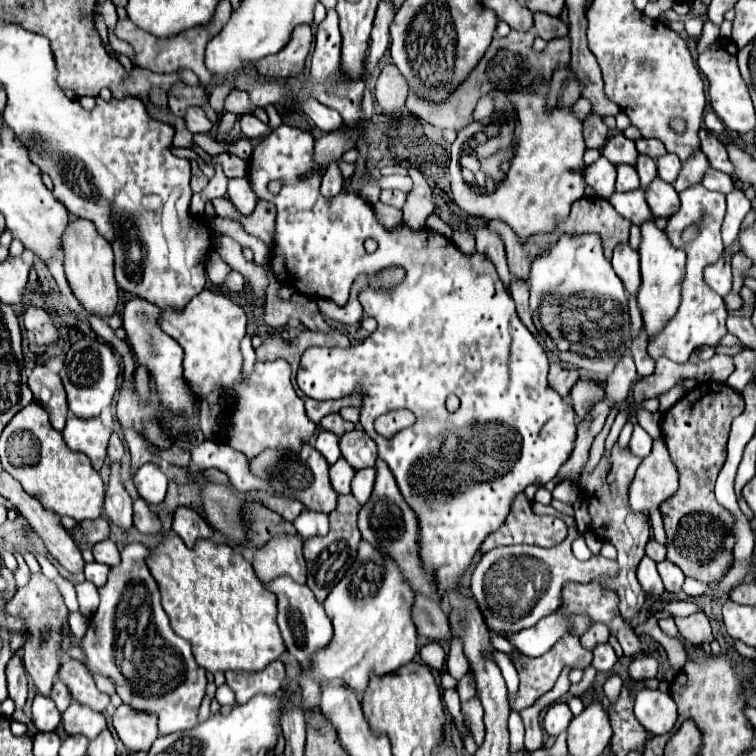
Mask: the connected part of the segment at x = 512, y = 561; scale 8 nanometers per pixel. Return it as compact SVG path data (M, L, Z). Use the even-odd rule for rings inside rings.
M534 503L534 513L546 513L564 519L568 525L568 537L564 543L558 543L550 549L492 549L486 555L482 555L482 561L476 565L472 573L472 593L474 599L484 615L484 621L490 629L498 633L512 633L518 629L526 629L536 625L542 617L554 613L560 605L560 591L566 581L580 581L580 583L590 583L596 577L614 577L618 575L618 563L604 559L604 557L590 557L588 561L578 561L572 555L572 541L578 535L576 523L572 517L566 517L558 513L554 507L544 507L540 503ZM532 583L536 595L530 599L528 607L514 605L518 591L526 585Z

